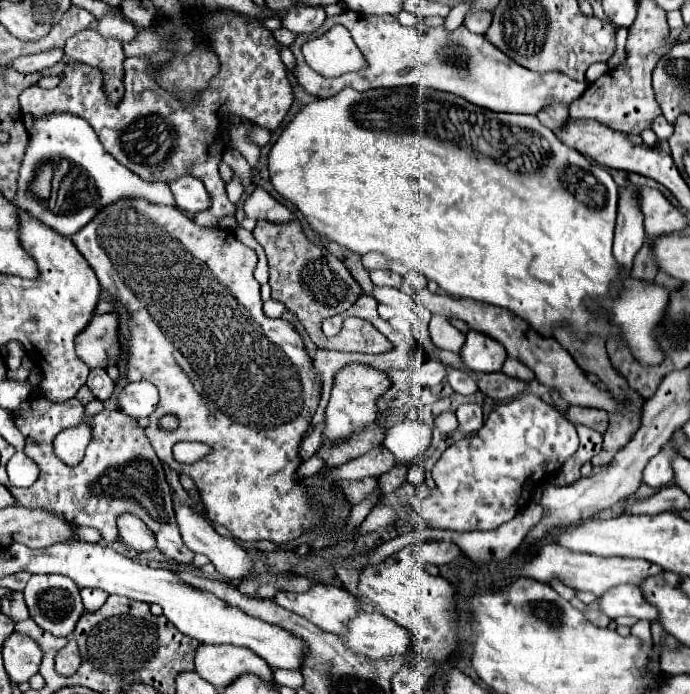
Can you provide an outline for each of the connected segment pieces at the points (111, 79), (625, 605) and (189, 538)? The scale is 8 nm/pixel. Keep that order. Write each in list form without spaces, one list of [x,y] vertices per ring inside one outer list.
[[[94,26],[74,34],[64,48],[64,54],[84,62],[88,66],[102,68],[106,74],[106,94],[110,102],[118,102],[124,94],[122,86],[122,62],[124,62],[124,50],[122,42],[116,38],[104,38]]]
[[[620,584],[620,586],[606,590],[598,598],[598,606],[612,620],[616,620],[618,616],[636,616],[640,620],[654,622],[658,616],[654,606],[650,606],[644,600],[644,596],[640,594],[640,590],[634,584]]]
[[[174,504],[176,510],[176,518],[178,518],[178,526],[180,526],[180,534],[184,538],[184,544],[194,552],[194,554],[206,554],[210,558],[210,562],[216,566],[218,574],[230,582],[240,582],[240,578],[244,578],[244,574],[250,574],[254,570],[254,562],[246,556],[246,552],[242,550],[242,546],[238,546],[234,540],[220,536],[214,526],[202,518],[196,516],[188,506],[184,504]]]

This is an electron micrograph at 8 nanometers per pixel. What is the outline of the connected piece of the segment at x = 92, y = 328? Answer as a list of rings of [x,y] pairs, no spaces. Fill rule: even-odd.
[[[96,314],[88,322],[88,326],[76,336],[76,354],[90,366],[102,366],[108,364],[108,352],[110,360],[116,360],[120,356],[118,346],[118,322],[116,314]]]

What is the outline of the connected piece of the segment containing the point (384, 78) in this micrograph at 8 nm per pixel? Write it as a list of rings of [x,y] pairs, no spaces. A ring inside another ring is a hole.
[[[346,10],[334,18],[326,18],[326,22],[310,32],[298,34],[298,38],[290,44],[290,50],[296,56],[294,76],[298,84],[316,98],[330,98],[344,86],[352,86],[358,92],[366,92],[372,88],[400,88],[400,86],[424,86],[432,90],[442,90],[456,94],[470,104],[488,108],[492,112],[516,112],[516,114],[538,114],[548,102],[566,102],[580,98],[588,88],[586,82],[572,80],[564,74],[538,74],[532,72],[514,60],[510,60],[504,52],[500,52],[492,42],[482,34],[470,32],[466,26],[460,26],[448,32],[444,26],[432,28],[428,32],[420,32],[420,28],[408,28],[398,22],[392,14],[360,14],[354,10]],[[334,24],[342,24],[350,30],[354,42],[362,50],[368,60],[368,68],[358,72],[346,72],[338,78],[324,78],[314,72],[300,52],[302,44],[322,36]]]

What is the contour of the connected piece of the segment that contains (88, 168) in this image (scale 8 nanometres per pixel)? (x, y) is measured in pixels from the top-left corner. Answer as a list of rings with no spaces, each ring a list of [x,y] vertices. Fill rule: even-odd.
[[[50,114],[48,118],[36,120],[18,178],[16,202],[20,208],[30,212],[34,218],[40,218],[40,222],[52,226],[56,232],[72,236],[78,230],[82,230],[102,208],[126,198],[144,198],[150,204],[176,206],[166,182],[146,182],[138,178],[138,174],[124,168],[120,162],[116,162],[102,148],[92,126],[82,118],[72,114]],[[60,160],[70,162],[70,174],[74,174],[74,178],[68,178],[68,186],[64,186],[66,190],[60,190],[56,200],[38,200],[36,194],[30,190],[30,184],[36,178],[36,168],[40,168],[42,162]]]

